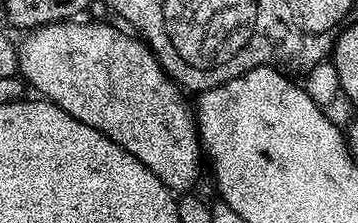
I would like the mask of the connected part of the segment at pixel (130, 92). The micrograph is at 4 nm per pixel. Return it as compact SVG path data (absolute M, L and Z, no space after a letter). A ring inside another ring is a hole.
M81 21L44 23L42 27L32 28L16 48L20 78L32 90L34 87L40 98L59 105L59 109L71 113L75 121L91 125L91 129L127 149L131 157L143 161L143 165L147 165L170 191L192 192L201 175L201 167L203 171L203 152L201 138L197 135L197 120L190 104L189 107L185 104L182 88L174 83L144 39L128 30L120 31L109 23L77 22Z

